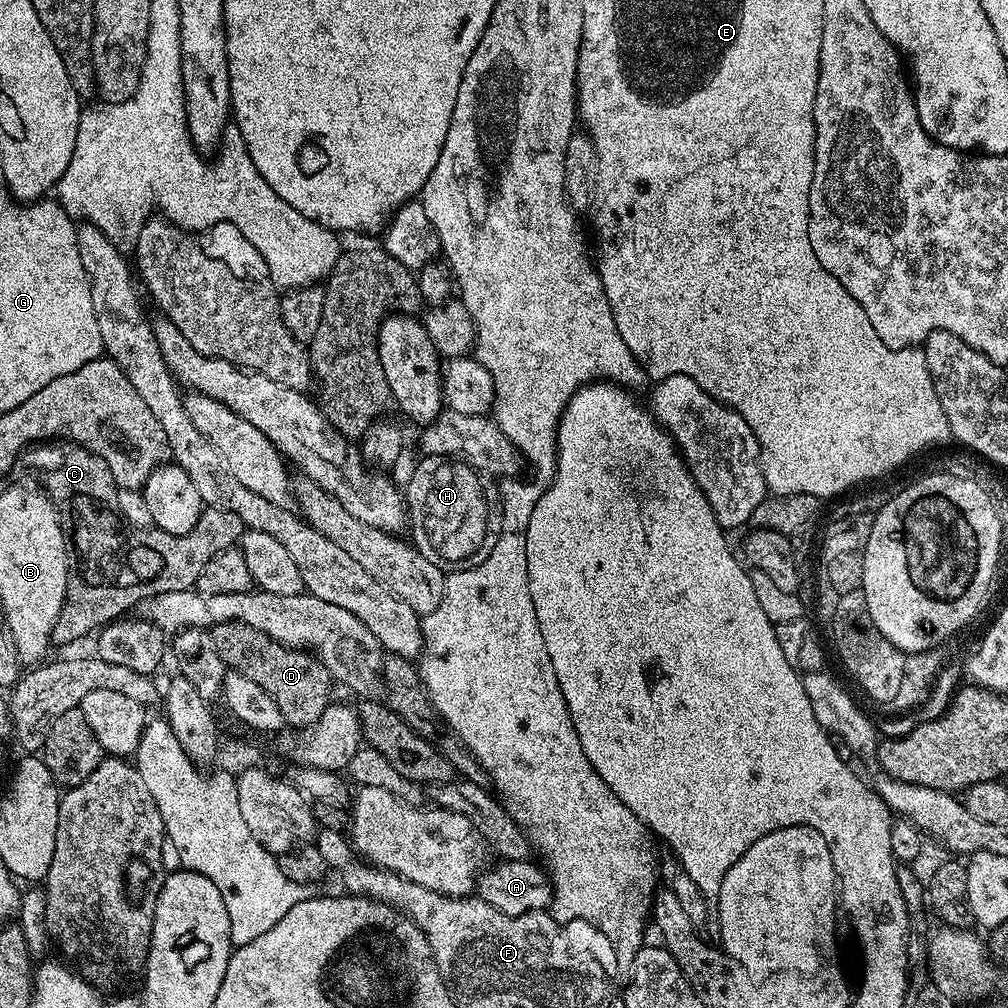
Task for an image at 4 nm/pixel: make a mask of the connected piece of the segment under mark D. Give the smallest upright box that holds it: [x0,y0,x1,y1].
[210,622,334,730]

